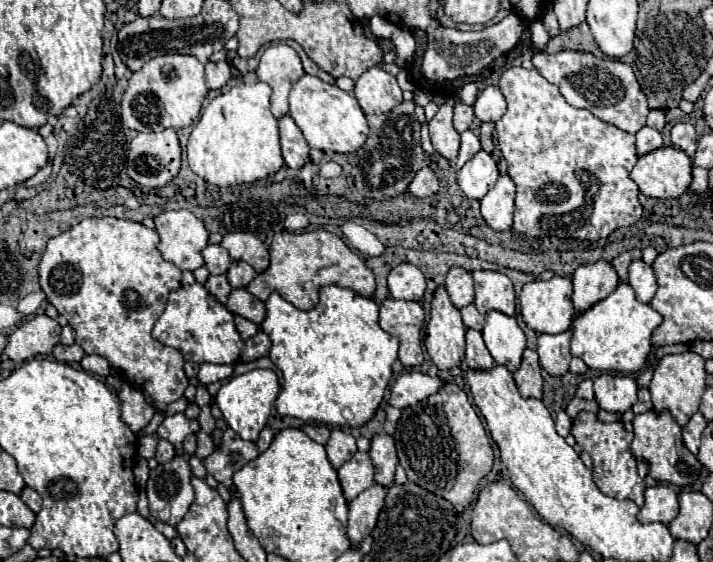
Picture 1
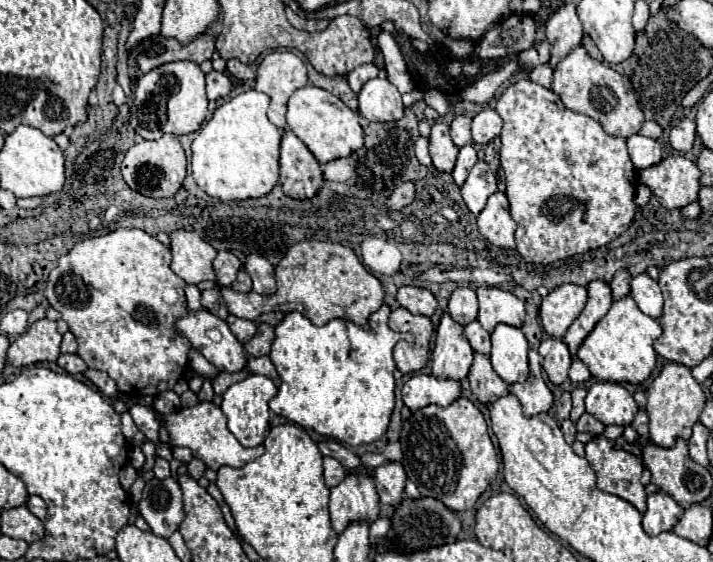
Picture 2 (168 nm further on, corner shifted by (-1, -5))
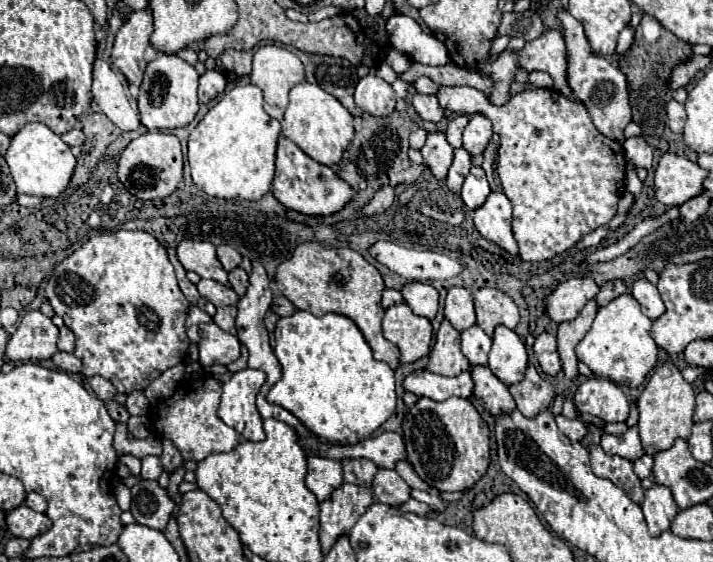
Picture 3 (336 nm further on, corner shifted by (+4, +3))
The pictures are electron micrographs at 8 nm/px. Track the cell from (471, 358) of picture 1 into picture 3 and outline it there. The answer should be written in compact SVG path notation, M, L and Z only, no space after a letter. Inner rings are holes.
M473 366L471 376L475 380L475 392L473 396L479 400L479 404L491 414L511 414L515 410L515 400L509 394L509 386L503 384L487 366Z

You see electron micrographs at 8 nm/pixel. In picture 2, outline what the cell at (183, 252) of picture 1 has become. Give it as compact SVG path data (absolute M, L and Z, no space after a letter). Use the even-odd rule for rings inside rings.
M184 228L174 230L170 234L170 250L172 250L172 270L186 284L216 280L212 270L216 250L196 232L188 232Z

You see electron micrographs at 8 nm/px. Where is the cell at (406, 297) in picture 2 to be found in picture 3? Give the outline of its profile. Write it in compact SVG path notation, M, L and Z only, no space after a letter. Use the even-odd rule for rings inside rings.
M409 282L401 290L405 302L413 310L413 314L433 320L439 308L439 292L427 282Z

